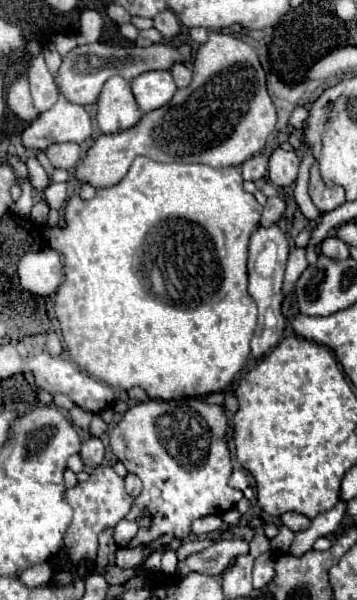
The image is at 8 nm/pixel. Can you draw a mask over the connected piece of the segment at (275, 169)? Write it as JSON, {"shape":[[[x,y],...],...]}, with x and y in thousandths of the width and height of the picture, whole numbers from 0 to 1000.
{"shape":[[[773,247],[756,257],[756,273],[751,273],[751,297],[773,307],[773,310],[812,310],[829,293],[835,293],[835,277],[840,267],[829,260],[829,253],[801,253],[790,247]]]}

